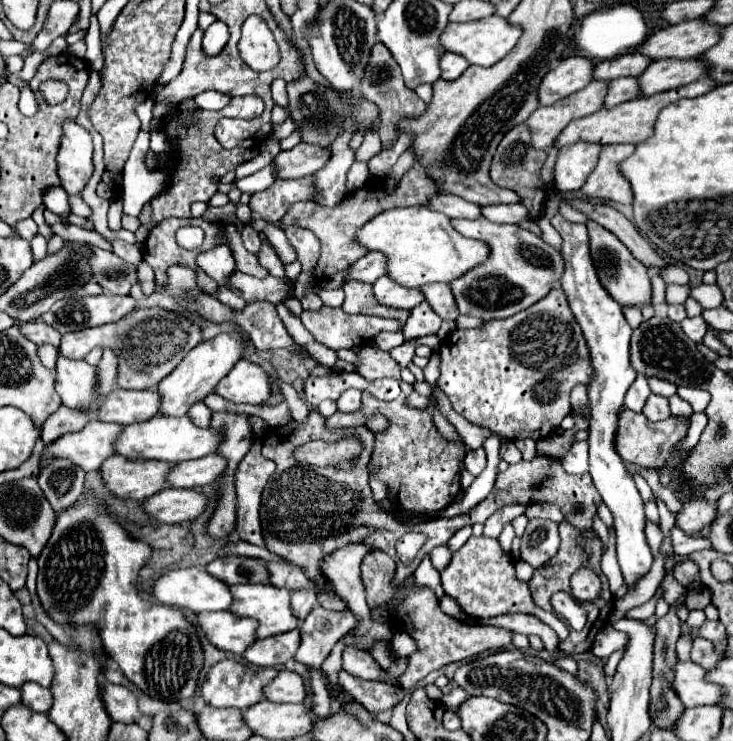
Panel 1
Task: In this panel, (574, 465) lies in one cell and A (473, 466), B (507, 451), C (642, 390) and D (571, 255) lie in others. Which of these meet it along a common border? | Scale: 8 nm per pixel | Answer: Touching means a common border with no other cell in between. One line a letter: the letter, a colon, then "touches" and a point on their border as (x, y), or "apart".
A: apart
B: apart
C: apart
D: touches (588, 455)

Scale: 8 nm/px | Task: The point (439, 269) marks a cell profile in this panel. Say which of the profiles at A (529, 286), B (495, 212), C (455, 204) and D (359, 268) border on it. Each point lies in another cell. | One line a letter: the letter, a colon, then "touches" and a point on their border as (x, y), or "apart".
A: touches (470, 238)
B: apart
C: touches (438, 211)
D: touches (383, 259)

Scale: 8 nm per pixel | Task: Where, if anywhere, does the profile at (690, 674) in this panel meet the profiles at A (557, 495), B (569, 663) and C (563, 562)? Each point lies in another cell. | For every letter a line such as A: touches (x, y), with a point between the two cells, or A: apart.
A: apart
B: apart
C: apart

